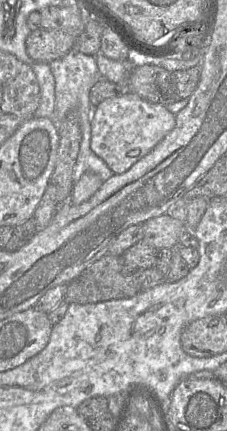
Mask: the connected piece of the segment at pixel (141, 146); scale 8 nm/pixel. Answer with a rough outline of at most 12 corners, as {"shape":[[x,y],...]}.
{"shape":[[126,91],[93,108],[90,147],[118,175],[174,127]]}

